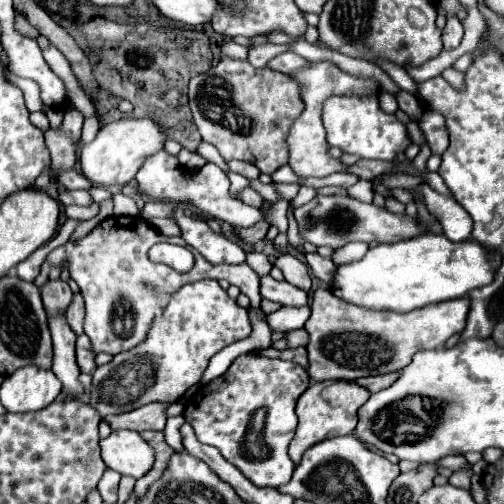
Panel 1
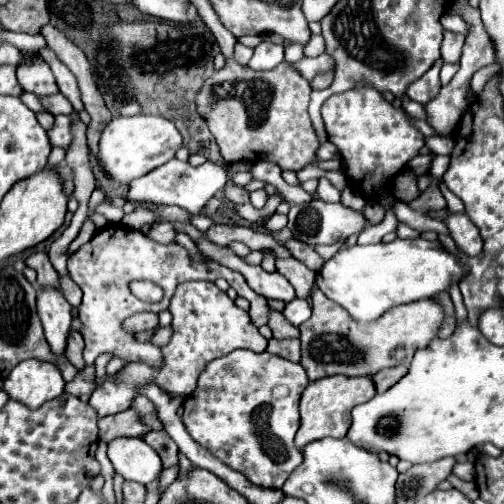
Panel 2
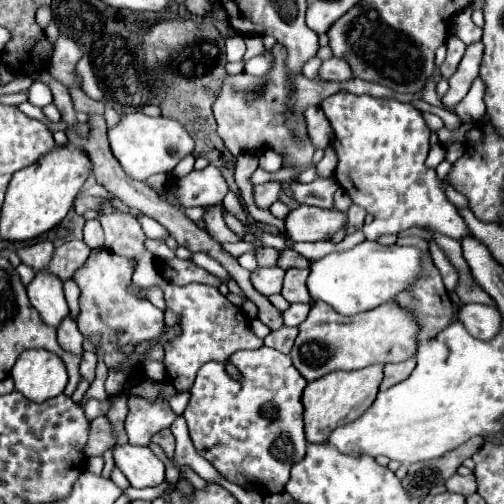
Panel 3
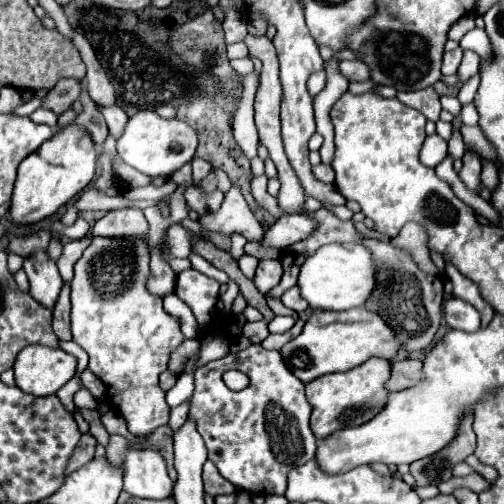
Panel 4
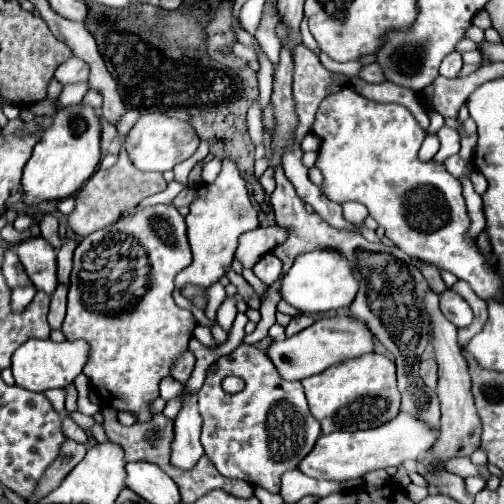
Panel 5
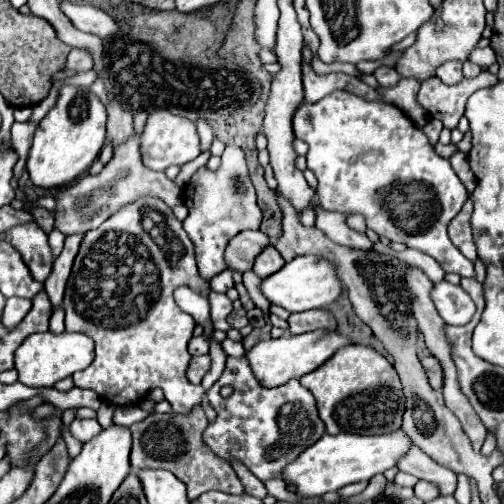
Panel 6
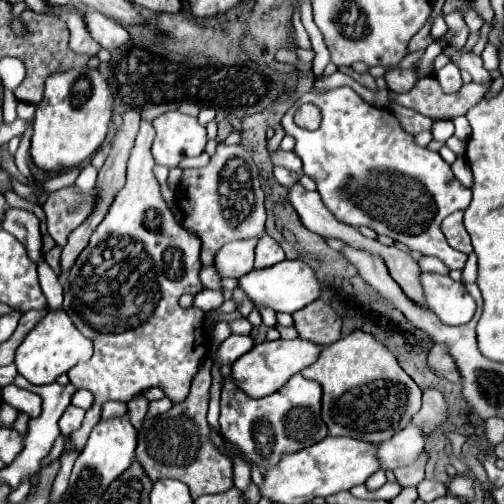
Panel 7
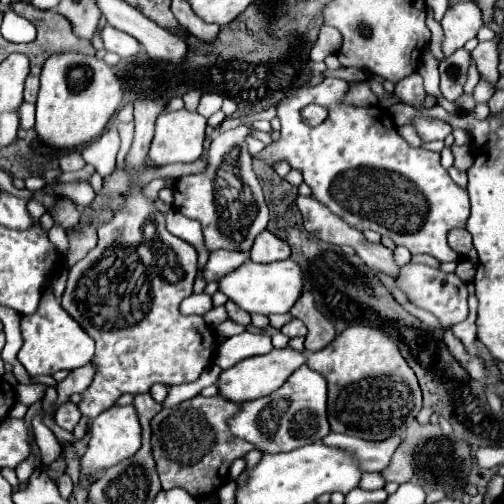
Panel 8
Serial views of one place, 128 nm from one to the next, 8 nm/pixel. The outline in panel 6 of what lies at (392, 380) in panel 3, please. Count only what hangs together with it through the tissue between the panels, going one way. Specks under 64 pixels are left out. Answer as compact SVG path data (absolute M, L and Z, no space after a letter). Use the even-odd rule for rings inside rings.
M428 356L428 358L422 358L422 366L426 368L426 374L428 374L428 380L432 384L434 390L440 390L444 386L444 370L440 366L440 360L436 360L434 356Z

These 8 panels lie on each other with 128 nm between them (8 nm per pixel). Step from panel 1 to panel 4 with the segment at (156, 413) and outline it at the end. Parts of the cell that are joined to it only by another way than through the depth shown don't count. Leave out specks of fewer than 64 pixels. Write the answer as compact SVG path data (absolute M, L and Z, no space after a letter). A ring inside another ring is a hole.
M82 434L80 444L76 444L72 456L68 458L68 464L64 468L64 476L70 476L74 470L78 470L86 462L90 462L94 458L94 446L96 446L96 438L92 434Z

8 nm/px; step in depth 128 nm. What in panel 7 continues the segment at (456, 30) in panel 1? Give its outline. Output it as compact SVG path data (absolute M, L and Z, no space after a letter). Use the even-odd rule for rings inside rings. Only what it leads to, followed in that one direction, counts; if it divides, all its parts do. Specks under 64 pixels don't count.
M446 64L442 70L438 70L436 74L436 80L440 82L440 88L444 88L444 92L452 94L452 92L458 92L462 88L462 76L460 76L460 70L454 66L454 64Z

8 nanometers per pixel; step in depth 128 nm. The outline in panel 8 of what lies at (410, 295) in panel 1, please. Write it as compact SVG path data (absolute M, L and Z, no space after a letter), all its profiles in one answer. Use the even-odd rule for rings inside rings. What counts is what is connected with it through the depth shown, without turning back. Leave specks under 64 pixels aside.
M290 258L270 264L254 264L252 260L246 260L238 270L220 278L218 290L250 314L286 314L302 294L302 272L300 266Z

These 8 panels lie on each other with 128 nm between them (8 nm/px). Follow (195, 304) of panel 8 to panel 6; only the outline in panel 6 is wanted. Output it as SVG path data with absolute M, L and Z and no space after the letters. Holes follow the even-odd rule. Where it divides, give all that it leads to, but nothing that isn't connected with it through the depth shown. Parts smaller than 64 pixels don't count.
M210 292L208 302L210 302L210 314L216 330L228 332L230 324L226 322L226 316L232 312L232 302L226 298L226 294L218 294L218 292Z

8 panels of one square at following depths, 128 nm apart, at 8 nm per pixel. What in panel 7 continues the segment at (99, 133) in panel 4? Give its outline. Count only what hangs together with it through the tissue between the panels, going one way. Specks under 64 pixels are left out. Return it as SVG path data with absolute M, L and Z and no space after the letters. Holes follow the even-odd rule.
M62 188L48 196L42 208L48 220L48 232L58 246L64 246L68 234L86 220L92 212L92 204L94 192L78 194L72 188Z

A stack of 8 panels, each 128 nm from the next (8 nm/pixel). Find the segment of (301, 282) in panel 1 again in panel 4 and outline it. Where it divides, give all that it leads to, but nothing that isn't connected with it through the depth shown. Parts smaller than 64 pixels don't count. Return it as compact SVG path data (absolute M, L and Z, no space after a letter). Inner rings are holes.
M298 286L290 288L288 292L284 292L284 296L282 296L282 304L284 304L286 308L296 310L296 312L304 312L304 310L308 308L308 304L302 300L302 296L300 296L300 292L298 292Z

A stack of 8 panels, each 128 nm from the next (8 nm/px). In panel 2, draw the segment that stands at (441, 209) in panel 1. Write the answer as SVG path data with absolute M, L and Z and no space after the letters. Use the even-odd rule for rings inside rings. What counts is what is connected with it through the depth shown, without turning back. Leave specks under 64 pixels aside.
M450 212L446 218L446 226L450 228L450 236L454 238L454 242L462 252L466 252L468 256L478 256L482 252L484 240L466 214Z

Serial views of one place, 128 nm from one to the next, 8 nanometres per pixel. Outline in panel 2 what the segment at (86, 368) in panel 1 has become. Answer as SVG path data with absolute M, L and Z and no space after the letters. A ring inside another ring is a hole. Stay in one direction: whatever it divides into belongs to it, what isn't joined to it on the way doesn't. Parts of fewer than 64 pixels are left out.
M70 332L70 336L68 336L68 348L66 348L66 358L72 362L72 364L76 364L76 368L80 370L80 368L84 368L84 360L82 360L82 350L84 350L84 338L82 338L82 334L80 332Z

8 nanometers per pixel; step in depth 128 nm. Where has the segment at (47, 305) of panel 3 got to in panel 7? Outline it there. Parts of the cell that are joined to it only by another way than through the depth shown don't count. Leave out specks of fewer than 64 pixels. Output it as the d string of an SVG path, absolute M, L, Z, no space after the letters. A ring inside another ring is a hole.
M6 208L2 228L6 232L10 232L12 236L16 236L26 246L26 250L34 262L44 260L42 258L42 238L40 238L40 230L38 230L38 218L32 212L20 210L20 208Z

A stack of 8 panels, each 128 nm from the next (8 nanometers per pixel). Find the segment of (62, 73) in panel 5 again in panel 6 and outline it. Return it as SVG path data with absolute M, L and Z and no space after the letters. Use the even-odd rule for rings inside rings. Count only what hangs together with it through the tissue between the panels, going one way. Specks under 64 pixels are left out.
M74 48L68 54L68 62L66 62L66 70L78 70L78 72L86 72L94 66L92 54L84 52L82 48Z

